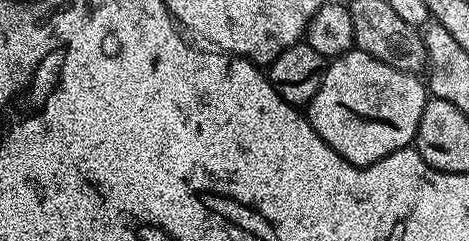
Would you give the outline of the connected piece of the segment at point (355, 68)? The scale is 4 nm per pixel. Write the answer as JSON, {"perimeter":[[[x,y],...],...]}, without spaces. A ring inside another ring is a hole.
{"perimeter":[[[352,49],[328,62],[321,89],[311,98],[309,118],[315,132],[342,159],[354,167],[368,167],[414,144],[428,98],[428,88],[418,74],[393,69],[369,53]]]}

